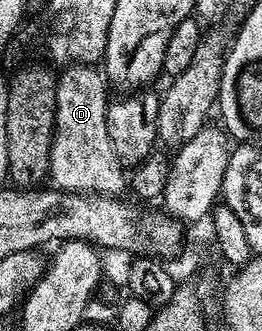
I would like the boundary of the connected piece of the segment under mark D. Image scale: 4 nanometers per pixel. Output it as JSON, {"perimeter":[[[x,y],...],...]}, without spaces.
{"perimeter":[[[70,64],[65,67],[66,70],[63,74],[57,75],[58,91],[56,92],[56,110],[55,110],[55,128],[54,128],[54,142],[51,144],[50,154],[50,170],[49,170],[49,181],[53,183],[59,190],[67,190],[70,194],[88,194],[91,196],[118,196],[121,195],[121,190],[124,191],[128,186],[128,178],[124,173],[124,167],[122,162],[116,156],[114,151],[114,145],[112,140],[108,136],[108,124],[106,123],[106,113],[110,107],[112,101],[111,95],[106,95],[108,91],[108,79],[101,69],[95,68],[90,64]]]}

